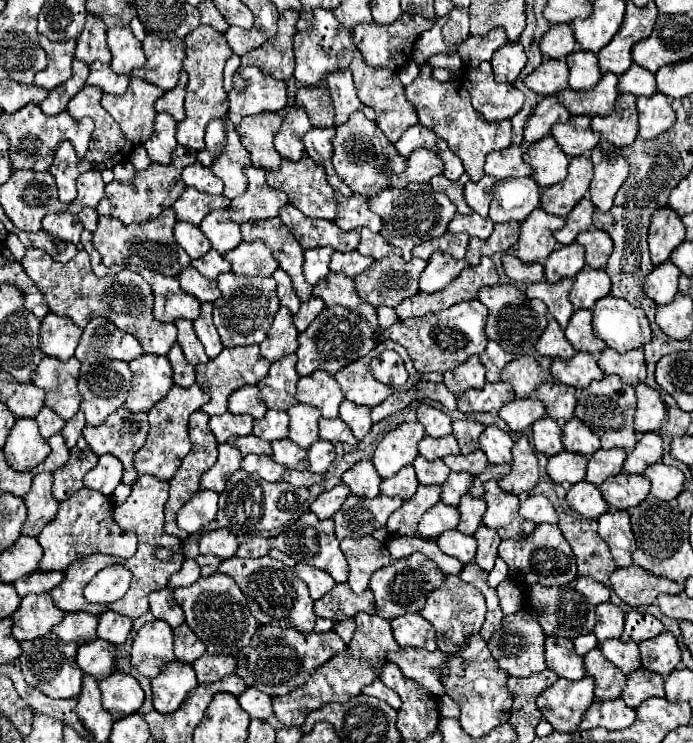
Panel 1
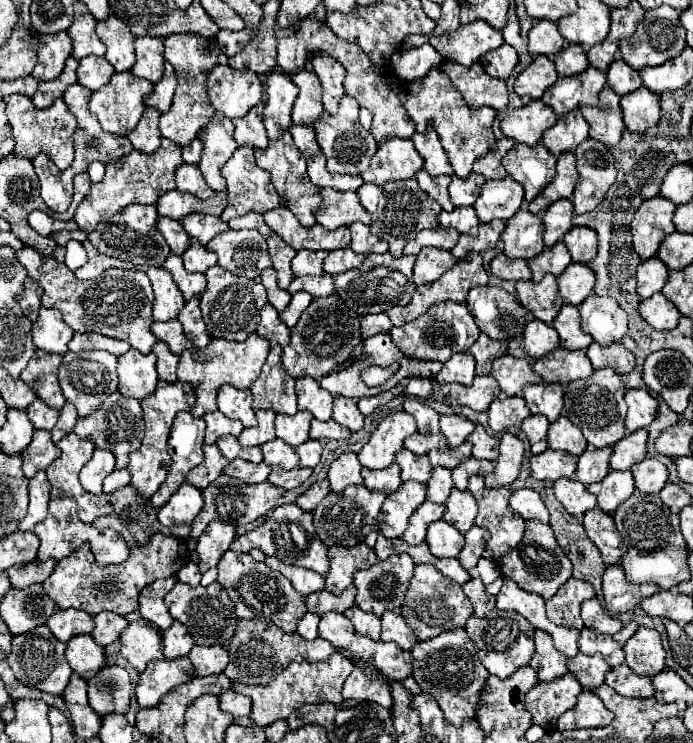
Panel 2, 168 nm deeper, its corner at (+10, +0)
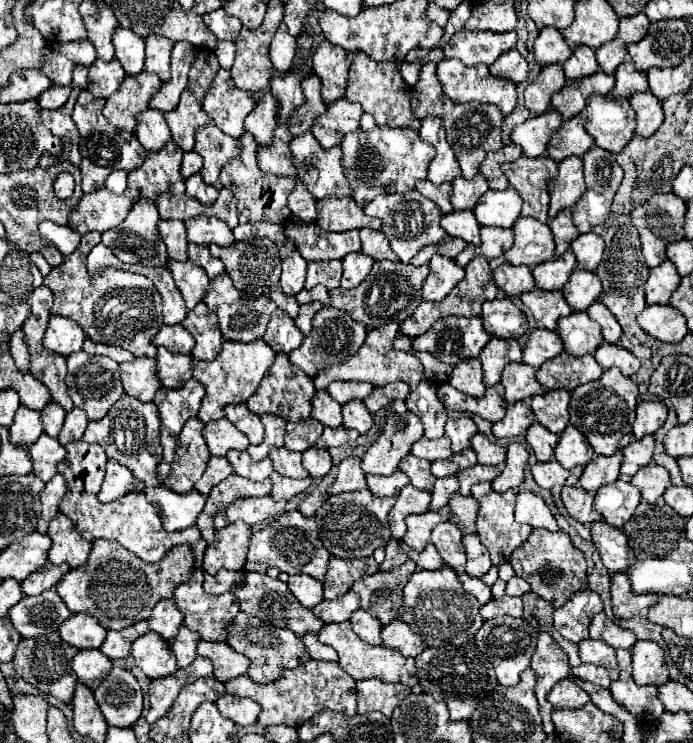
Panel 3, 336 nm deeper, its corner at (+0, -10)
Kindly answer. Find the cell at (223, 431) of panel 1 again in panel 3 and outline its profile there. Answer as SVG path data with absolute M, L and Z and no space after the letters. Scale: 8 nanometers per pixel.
M226 418L208 422L204 428L204 438L208 444L208 450L212 456L226 456L228 450L246 450L248 448L248 436L244 436L234 424Z

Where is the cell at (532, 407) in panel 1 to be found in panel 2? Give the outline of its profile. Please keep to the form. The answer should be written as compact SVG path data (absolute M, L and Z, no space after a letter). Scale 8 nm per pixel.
M520 396L496 398L488 408L488 426L494 432L502 432L502 430L512 428L514 424L520 424L528 414L530 410L524 398Z

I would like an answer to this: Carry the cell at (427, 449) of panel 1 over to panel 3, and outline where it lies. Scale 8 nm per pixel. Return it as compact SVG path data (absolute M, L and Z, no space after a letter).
M446 436L438 438L438 440L428 440L428 438L420 438L418 442L412 444L412 454L418 458L424 458L428 462L434 460L444 460L452 456L452 448L450 448L450 440Z

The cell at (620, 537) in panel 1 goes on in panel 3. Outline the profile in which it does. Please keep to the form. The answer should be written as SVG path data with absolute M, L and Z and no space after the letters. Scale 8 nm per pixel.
M594 522L592 542L598 548L600 558L608 572L626 572L634 562L634 556L630 556L628 538L616 526L610 526L606 522Z

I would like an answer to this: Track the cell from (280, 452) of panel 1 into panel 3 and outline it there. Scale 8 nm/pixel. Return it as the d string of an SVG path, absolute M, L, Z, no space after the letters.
M276 448L268 454L272 458L274 470L290 478L306 478L308 472L302 466L302 452L292 452L288 448Z

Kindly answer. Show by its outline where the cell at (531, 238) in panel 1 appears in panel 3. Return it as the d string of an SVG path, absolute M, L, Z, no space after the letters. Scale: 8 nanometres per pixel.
M520 216L520 218L516 220L516 224L514 224L512 230L514 230L514 246L512 246L508 252L504 252L504 258L506 258L510 264L514 264L514 266L524 264L524 266L528 266L528 268L534 268L534 266L538 266L538 264L542 264L542 262L552 260L556 244L554 244L554 234L552 234L552 230L550 230L550 226L548 226L546 222Z

